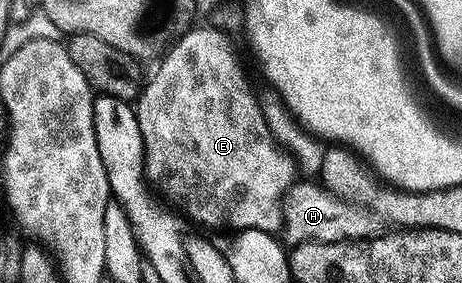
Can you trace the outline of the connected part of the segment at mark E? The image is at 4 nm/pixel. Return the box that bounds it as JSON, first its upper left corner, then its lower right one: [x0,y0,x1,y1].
[135,23,299,234]

